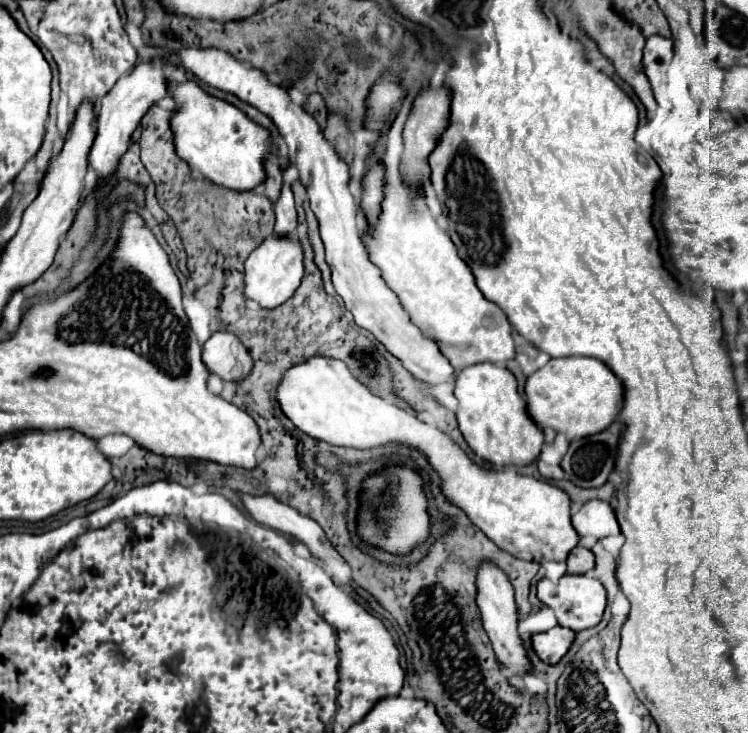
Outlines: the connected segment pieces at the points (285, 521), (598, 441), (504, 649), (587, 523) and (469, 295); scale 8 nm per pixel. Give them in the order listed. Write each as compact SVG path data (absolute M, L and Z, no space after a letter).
M238 492L238 496L240 496L244 508L250 512L250 516L256 522L304 542L316 556L330 556L330 558L340 560L340 556L336 556L336 550L332 550L330 542L326 540L324 530L312 518L308 518L308 516L300 514L298 510L294 510L292 506L280 502L272 494L252 496L252 494Z
M616 420L612 422L606 430L602 430L600 434L594 436L586 436L586 438L576 438L570 442L568 452L562 458L562 470L566 472L568 480L574 482L580 488L598 488L602 486L610 472L614 472L616 468L616 458L618 458L618 446L622 440L622 432L624 432L624 422Z
M480 562L480 566L476 566L476 604L480 608L482 614L482 622L484 622L484 630L488 632L488 638L494 646L496 658L500 662L504 662L510 670L520 670L520 672L528 672L530 670L530 662L526 658L526 650L522 646L522 640L518 638L518 630L516 630L516 604L514 604L514 588L506 576L504 570L500 570L500 566L496 566L494 562Z
M588 500L582 504L582 508L572 516L572 524L580 536L604 538L620 534L616 512L606 500Z
M384 176L382 192L380 214L376 222L364 226L362 242L370 262L380 268L382 280L398 296L412 324L440 346L456 372L484 360L504 366L516 356L512 326L506 314L478 290L472 268L458 256L450 234L432 216L424 190L408 186L400 176L396 180Z

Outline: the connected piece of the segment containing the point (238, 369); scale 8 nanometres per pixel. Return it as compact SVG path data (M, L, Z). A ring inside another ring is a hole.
M214 332L202 350L204 364L222 380L240 380L252 370L252 358L232 332Z

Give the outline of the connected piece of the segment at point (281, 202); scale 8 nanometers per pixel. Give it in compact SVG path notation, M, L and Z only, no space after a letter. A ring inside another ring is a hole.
M282 184L282 190L280 190L280 196L274 204L274 210L276 210L274 234L294 232L294 228L296 228L296 208L294 208L294 196L292 196L290 184Z

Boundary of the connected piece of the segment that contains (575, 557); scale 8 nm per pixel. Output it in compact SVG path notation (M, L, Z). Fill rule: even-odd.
M576 546L576 548L568 554L566 564L568 564L568 572L570 572L570 574L586 574L588 570L594 568L594 554L592 554L588 548Z

